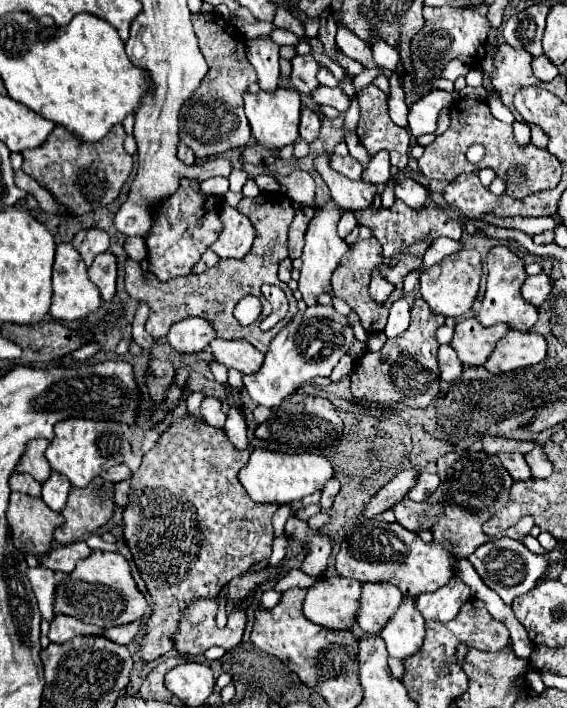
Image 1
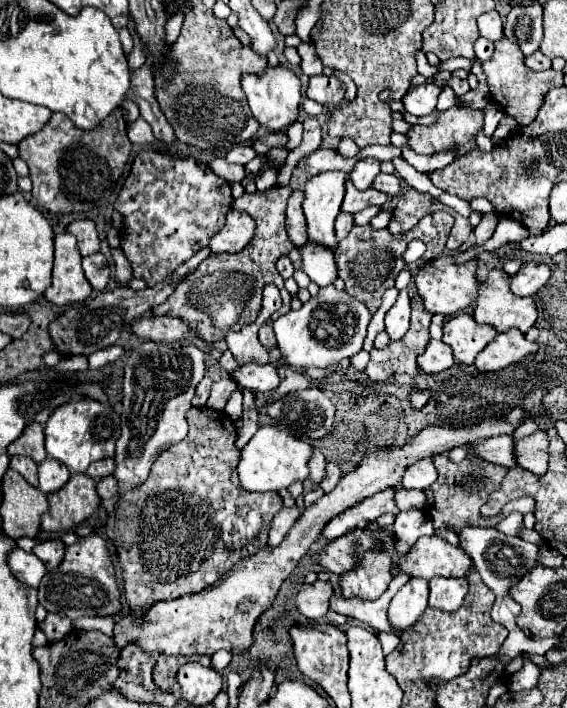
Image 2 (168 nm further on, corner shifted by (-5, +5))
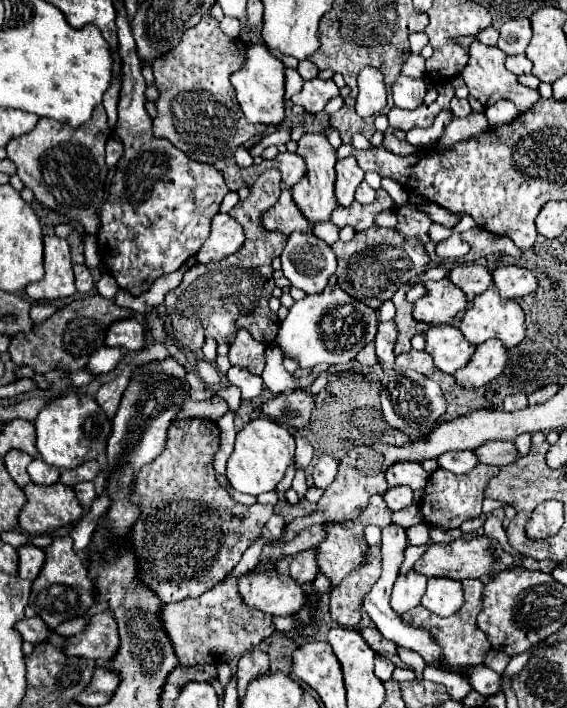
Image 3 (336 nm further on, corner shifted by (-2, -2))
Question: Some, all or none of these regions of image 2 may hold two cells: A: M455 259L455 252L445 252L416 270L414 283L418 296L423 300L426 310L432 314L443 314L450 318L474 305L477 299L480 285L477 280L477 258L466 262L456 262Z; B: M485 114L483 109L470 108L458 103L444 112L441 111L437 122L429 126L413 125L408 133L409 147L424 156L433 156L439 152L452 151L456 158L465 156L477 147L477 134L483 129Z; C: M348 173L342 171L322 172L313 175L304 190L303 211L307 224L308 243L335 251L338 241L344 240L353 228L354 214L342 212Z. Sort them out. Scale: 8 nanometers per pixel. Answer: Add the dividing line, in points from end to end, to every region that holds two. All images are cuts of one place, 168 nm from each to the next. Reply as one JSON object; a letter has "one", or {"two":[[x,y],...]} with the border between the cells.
{"A":"one","B":"one","C":{"two":[[341,210],[334,221],[334,234],[338,240]]}}

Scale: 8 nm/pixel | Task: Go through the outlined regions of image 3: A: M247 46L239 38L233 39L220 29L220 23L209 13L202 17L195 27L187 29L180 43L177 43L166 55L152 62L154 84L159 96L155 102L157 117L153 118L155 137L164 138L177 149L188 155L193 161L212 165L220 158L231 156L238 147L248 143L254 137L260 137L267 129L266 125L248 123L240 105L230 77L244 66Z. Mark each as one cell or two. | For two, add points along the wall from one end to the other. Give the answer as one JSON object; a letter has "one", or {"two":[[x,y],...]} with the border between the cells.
{"A":"one"}

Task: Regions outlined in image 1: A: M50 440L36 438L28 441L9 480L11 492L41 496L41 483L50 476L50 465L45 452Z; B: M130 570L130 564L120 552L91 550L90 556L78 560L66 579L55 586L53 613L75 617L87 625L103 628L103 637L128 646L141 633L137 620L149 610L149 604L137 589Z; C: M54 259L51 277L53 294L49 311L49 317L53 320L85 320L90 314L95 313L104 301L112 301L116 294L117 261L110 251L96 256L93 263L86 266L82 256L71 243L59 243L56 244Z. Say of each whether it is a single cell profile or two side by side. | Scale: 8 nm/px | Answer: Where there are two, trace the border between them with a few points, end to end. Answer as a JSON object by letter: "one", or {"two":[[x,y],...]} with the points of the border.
{"A":{"two":[[15,472],[27,472],[40,484]]},"B":{"two":[[136,622],[127,622],[103,629]]},"C":{"two":[[87,266],[86,276],[98,290],[99,296],[103,301]]}}

